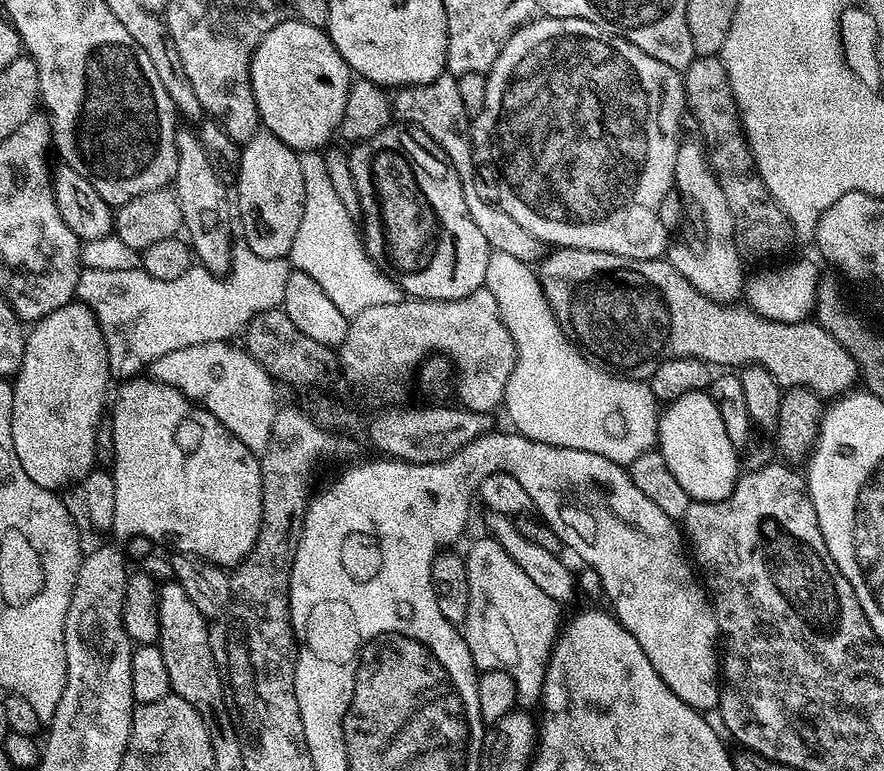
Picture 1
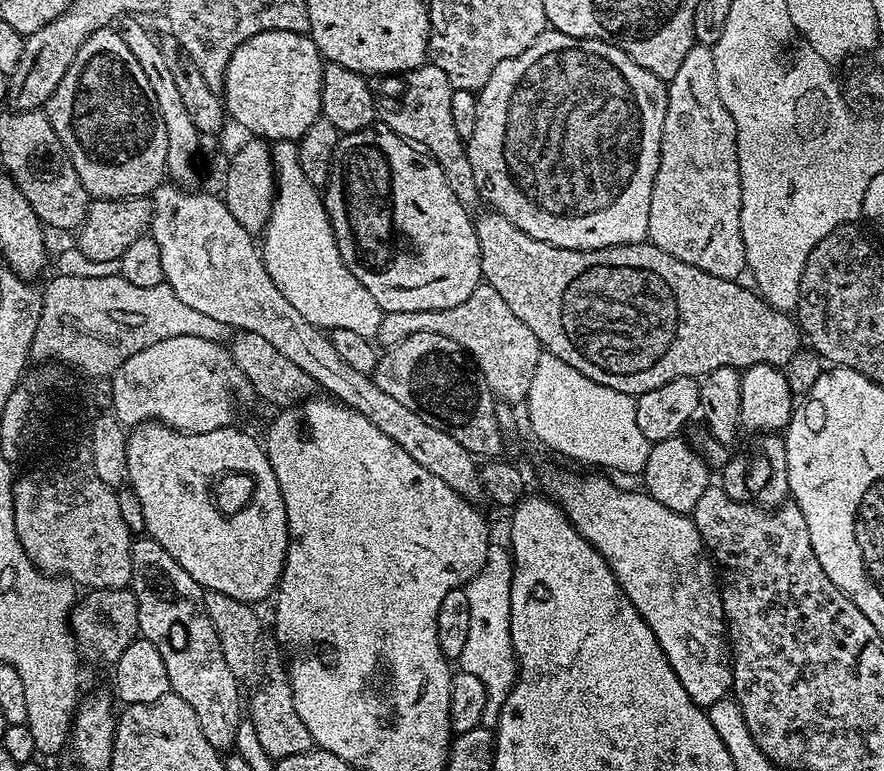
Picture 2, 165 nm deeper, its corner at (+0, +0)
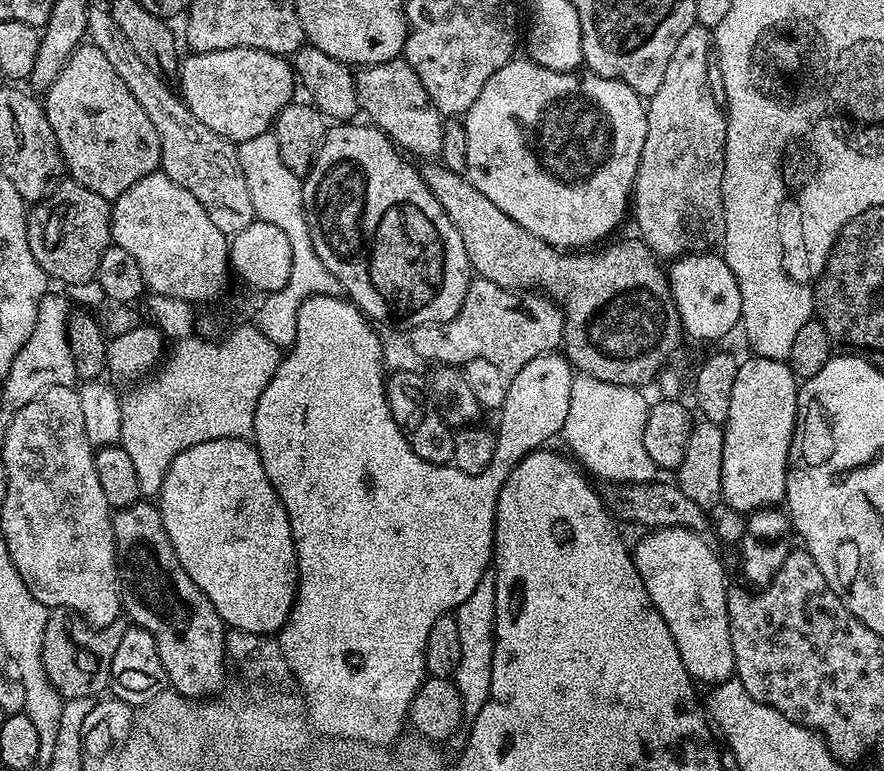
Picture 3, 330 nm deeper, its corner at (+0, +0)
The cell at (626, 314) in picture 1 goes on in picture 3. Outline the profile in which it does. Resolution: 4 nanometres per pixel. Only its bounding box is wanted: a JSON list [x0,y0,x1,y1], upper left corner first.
[422,162,682,386]

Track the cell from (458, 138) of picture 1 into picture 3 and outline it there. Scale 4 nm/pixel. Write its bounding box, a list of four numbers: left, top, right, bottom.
[356,58,445,157]

